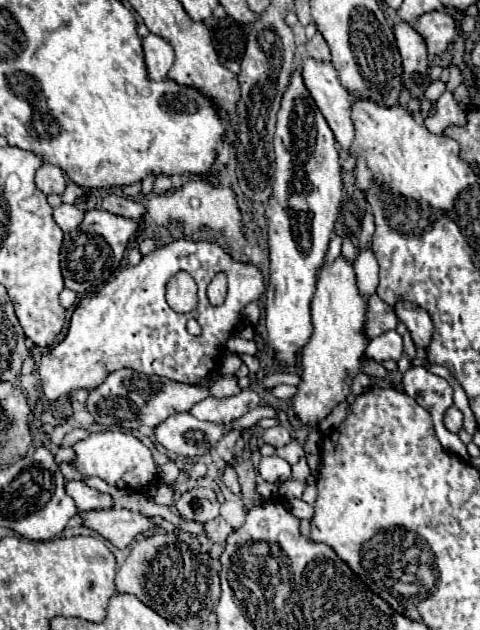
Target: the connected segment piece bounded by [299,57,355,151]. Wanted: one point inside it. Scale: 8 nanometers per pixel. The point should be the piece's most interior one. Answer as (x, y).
(322, 81)

